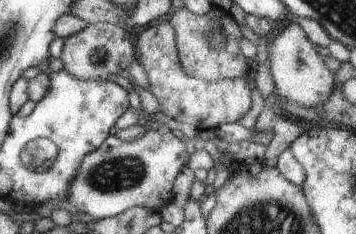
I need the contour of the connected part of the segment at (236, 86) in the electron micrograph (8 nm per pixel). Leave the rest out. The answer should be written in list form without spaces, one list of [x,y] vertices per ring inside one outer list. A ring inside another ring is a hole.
[[[169,21],[145,27],[139,36],[137,62],[147,71],[149,90],[157,97],[162,110],[169,118],[197,126],[199,130],[218,128],[221,124],[237,122],[251,108],[252,92],[243,78],[223,79],[210,83],[205,79],[190,77],[184,72],[177,48],[176,30]]]

